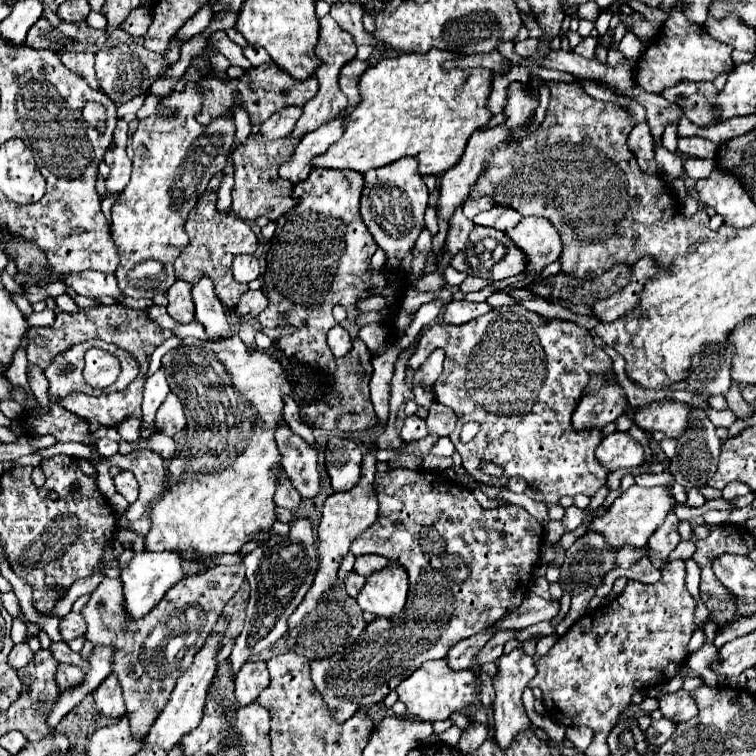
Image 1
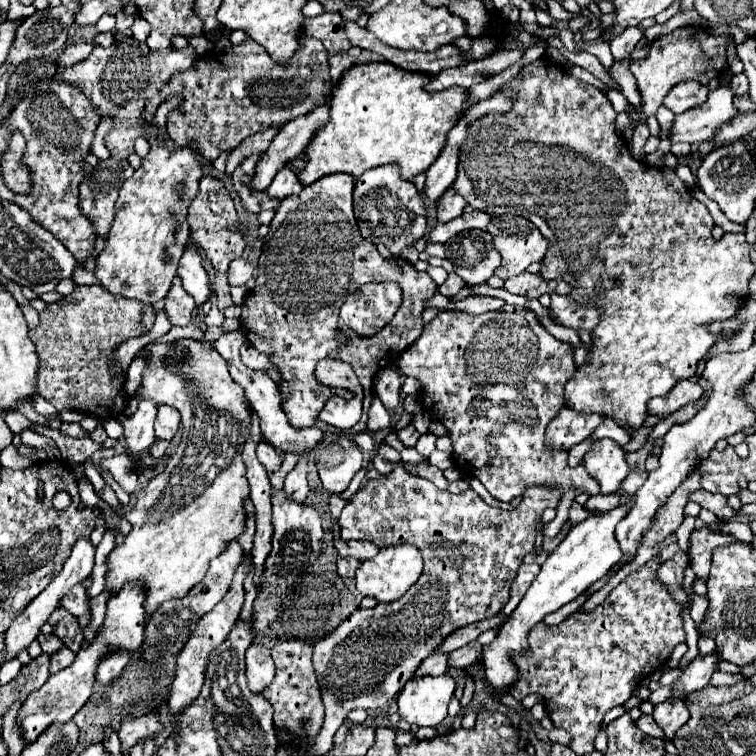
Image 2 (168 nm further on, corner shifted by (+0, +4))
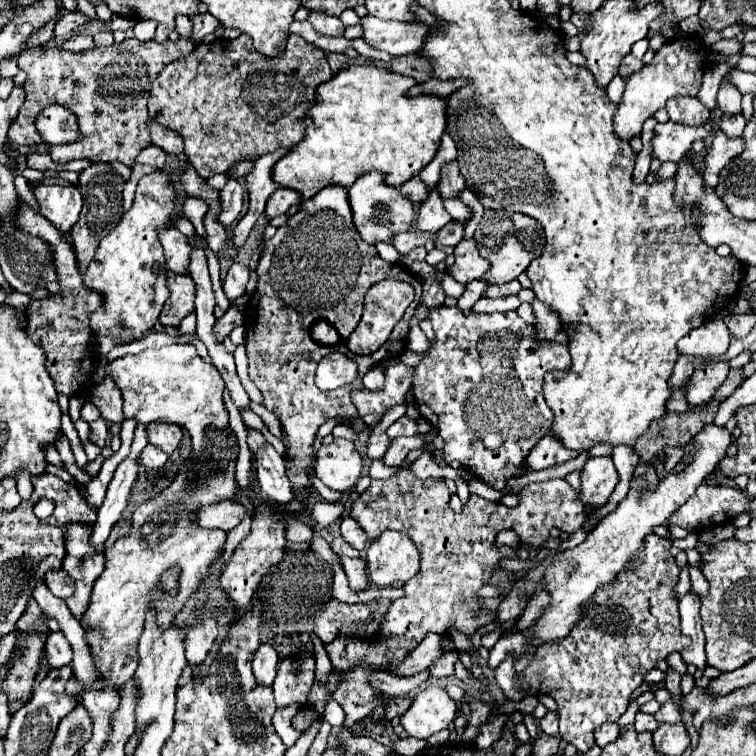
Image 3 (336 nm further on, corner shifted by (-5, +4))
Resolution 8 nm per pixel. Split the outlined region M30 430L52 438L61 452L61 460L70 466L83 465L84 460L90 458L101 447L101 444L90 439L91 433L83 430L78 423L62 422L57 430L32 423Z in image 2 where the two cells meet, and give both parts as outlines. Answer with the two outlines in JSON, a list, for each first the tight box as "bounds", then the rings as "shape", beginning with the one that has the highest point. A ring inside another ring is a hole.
[{"bounds":[58,422,91,438],"shape":[[[62,422],[60,428],[58,428],[61,434],[65,436],[71,436],[71,438],[89,438],[91,433],[86,432],[78,423]]]},{"bounds":[32,423,101,466],"shape":[[[32,423],[32,431],[53,439],[57,447],[61,452],[61,460],[67,462],[70,466],[73,465],[83,465],[87,458],[100,450],[101,444],[93,442],[89,438],[71,438],[71,436],[65,436],[61,434],[60,430],[57,428],[49,428],[49,426]]]}]

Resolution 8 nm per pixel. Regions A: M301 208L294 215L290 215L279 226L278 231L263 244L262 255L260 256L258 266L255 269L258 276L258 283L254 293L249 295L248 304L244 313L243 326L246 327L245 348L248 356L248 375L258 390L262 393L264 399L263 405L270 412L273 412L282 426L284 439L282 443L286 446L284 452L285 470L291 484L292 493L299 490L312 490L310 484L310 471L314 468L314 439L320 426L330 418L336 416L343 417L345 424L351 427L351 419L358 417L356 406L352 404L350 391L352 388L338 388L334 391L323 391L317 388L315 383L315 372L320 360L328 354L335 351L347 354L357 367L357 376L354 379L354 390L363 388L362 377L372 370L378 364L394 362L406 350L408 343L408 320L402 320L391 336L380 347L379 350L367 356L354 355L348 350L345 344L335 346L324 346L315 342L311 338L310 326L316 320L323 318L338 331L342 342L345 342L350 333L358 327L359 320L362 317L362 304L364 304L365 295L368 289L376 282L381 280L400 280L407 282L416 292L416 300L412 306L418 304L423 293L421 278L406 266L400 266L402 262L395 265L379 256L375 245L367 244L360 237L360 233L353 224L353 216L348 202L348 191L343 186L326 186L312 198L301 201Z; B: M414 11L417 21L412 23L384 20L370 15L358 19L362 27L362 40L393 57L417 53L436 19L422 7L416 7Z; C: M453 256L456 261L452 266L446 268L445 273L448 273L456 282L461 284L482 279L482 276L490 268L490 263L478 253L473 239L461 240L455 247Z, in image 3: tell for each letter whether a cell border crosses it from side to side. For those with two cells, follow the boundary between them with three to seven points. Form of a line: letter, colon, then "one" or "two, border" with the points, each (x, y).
A: one
B: one
C: one

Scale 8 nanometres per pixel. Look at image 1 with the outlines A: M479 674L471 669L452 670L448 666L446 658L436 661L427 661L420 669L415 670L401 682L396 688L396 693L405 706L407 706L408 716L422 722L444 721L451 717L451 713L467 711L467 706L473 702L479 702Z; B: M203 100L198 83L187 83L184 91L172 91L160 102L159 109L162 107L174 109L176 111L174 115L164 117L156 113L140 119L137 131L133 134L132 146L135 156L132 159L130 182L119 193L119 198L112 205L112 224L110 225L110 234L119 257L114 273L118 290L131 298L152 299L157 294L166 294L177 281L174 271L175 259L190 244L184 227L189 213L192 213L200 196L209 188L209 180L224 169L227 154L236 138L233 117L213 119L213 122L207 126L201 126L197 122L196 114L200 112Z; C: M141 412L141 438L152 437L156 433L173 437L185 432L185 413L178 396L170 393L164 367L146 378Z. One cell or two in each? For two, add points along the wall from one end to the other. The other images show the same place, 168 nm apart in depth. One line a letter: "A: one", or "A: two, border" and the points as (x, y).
A: one
B: one
C: two, border (169, 392), (155, 412), (155, 429), (158, 432)

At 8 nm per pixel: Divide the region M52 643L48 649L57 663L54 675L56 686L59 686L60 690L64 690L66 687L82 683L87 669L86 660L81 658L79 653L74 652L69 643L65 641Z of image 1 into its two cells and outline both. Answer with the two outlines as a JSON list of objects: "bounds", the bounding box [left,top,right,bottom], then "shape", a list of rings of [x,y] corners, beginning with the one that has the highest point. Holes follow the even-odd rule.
[{"bounds":[49,642,87,671],"shape":[[[52,642],[49,646],[51,655],[55,658],[56,663],[72,664],[72,666],[81,667],[81,670],[86,671],[87,663],[86,660],[79,656],[79,653],[74,652],[69,646],[69,643],[63,642]]]},{"bounds":[54,663,85,690],"shape":[[[64,663],[57,664],[54,675],[56,686],[59,686],[60,690],[64,690],[66,687],[77,686],[78,683],[82,683],[84,677],[85,671],[81,670],[81,667]]]}]

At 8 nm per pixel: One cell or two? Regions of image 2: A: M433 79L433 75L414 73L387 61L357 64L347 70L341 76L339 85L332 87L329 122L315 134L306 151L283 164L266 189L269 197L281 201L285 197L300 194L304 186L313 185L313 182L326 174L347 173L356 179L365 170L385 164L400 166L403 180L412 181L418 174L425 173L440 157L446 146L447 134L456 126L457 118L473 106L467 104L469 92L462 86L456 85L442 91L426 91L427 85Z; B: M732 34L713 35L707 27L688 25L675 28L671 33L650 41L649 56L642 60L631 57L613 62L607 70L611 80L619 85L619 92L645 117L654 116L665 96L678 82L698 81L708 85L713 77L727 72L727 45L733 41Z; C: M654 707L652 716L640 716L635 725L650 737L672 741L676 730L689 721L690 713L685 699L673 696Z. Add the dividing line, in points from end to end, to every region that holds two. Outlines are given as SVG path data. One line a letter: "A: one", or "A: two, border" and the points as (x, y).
A: two, border (306, 151), (307, 160), (303, 169), (297, 173), (298, 179), (304, 185)
B: two, border (632, 60), (629, 68), (641, 97), (640, 108)
C: two, border (652, 716), (661, 728), (665, 738)

